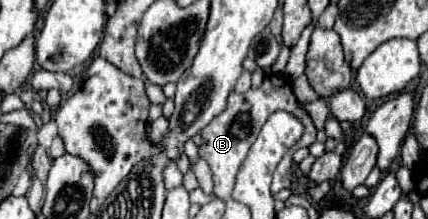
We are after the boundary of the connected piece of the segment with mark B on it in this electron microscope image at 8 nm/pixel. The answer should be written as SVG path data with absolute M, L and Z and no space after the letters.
M270 74L264 78L262 86L256 90L248 90L244 94L238 92L230 92L228 96L228 106L224 112L220 112L204 130L202 130L202 146L198 148L200 158L204 158L212 170L212 180L214 180L214 196L218 196L220 200L228 202L230 194L232 194L232 186L234 186L234 178L238 168L244 162L244 156L248 154L250 146L256 140L256 134L260 132L262 124L268 120L268 116L276 110L284 110L290 112L292 116L296 116L302 124L304 124L304 134L302 138L288 150L288 156L282 158L282 162L278 164L276 172L274 172L274 182L272 182L272 194L278 194L282 188L288 188L292 182L292 154L302 148L302 146L310 146L316 140L316 128L310 120L310 116L304 112L304 108L300 106L300 102L296 100L294 92L292 92L292 82L286 76L278 76L278 74Z

